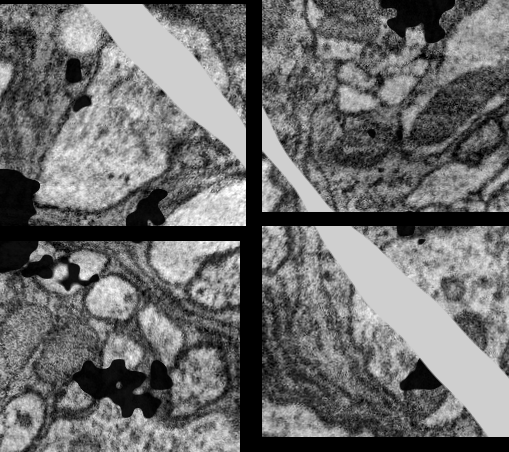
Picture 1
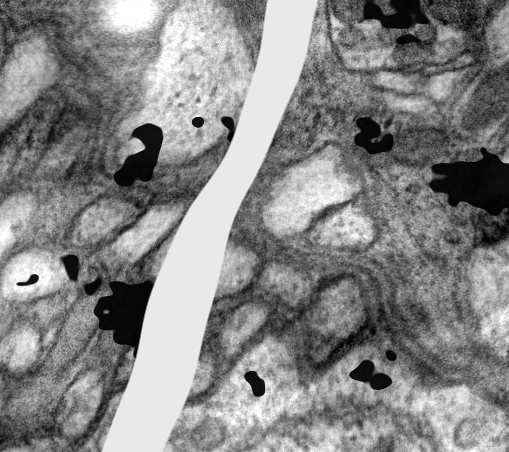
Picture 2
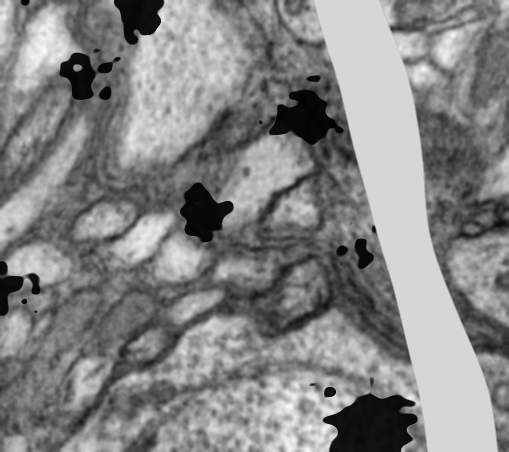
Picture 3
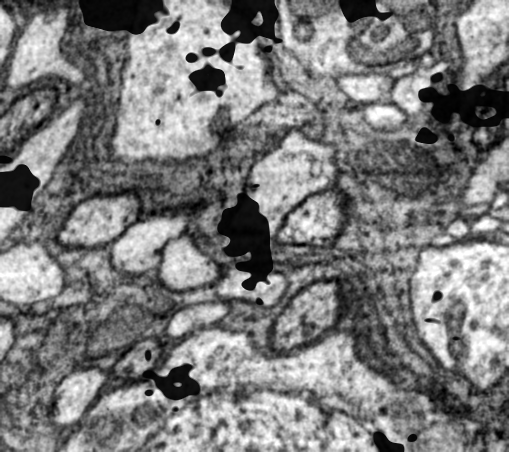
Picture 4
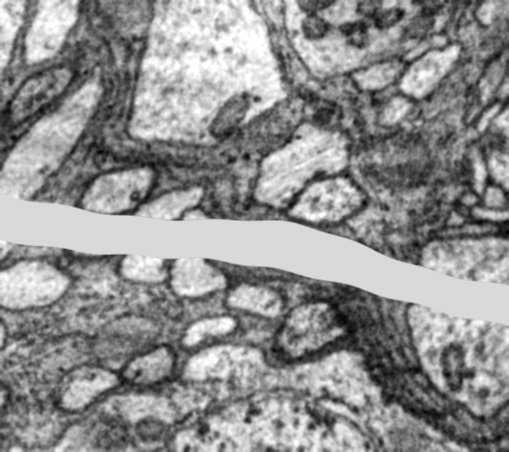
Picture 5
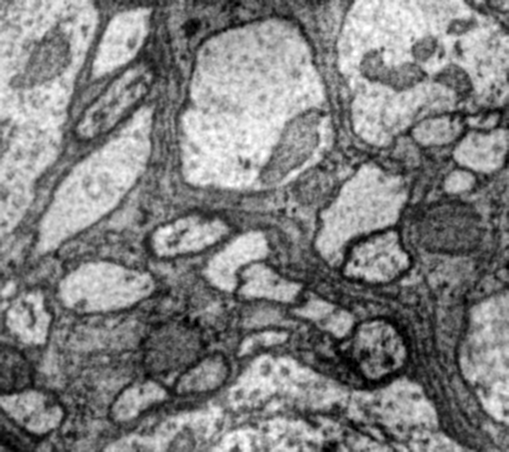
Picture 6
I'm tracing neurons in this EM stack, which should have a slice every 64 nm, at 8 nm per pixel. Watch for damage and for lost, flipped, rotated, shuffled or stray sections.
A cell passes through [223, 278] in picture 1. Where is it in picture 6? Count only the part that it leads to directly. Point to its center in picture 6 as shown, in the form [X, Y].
[378, 259]

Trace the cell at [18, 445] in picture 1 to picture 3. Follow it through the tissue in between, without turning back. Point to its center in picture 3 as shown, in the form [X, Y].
[80, 391]

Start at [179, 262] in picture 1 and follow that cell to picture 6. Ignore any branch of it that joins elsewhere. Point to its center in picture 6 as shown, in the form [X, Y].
[372, 201]

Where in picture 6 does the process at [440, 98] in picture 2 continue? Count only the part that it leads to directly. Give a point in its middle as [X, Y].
[483, 153]

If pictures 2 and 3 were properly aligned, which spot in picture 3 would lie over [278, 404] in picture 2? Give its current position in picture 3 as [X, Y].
[227, 365]

